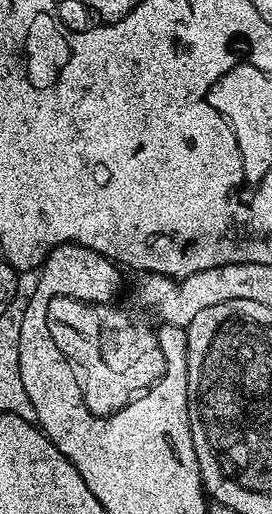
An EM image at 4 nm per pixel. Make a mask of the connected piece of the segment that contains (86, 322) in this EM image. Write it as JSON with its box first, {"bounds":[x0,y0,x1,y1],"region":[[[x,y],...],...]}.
{"bounds":[48,294,166,417],"region":[[[64,294],[48,301],[48,333],[52,333],[52,341],[60,345],[60,353],[64,353],[64,357],[72,365],[72,373],[78,379],[90,412],[105,417],[129,405],[142,392],[151,390],[157,384],[158,378],[166,374],[162,344],[157,334],[153,335],[140,324],[133,323],[129,313],[117,311],[117,306],[97,301],[81,303],[78,299],[81,298]]]}

